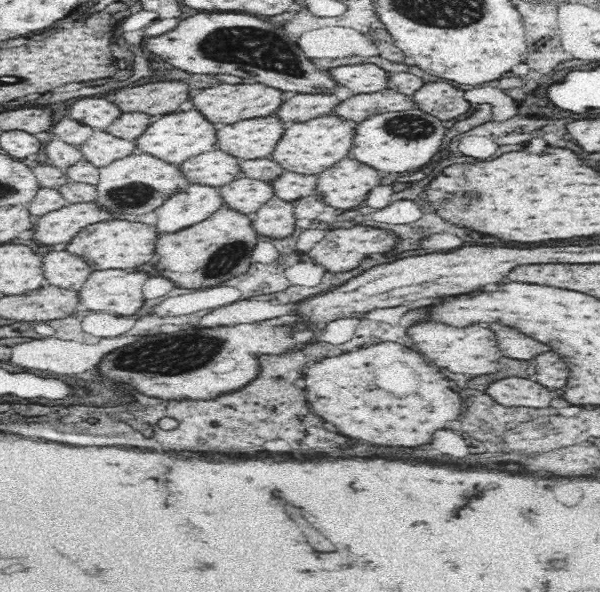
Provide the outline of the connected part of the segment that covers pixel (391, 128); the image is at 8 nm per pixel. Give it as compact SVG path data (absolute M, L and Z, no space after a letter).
M419 107L375 114L358 123L357 128L350 157L375 166L375 169L383 174L403 171L412 171L417 174L423 165L435 157L435 153L439 153L443 137L449 129L445 127L445 121Z

